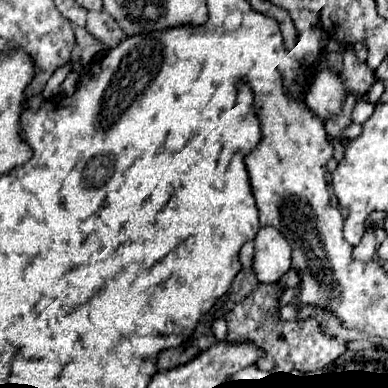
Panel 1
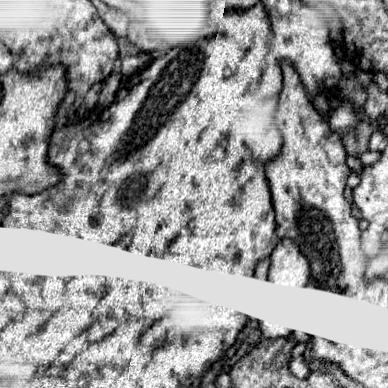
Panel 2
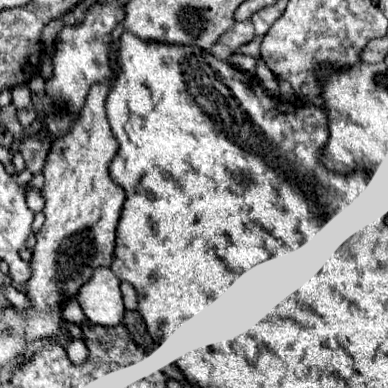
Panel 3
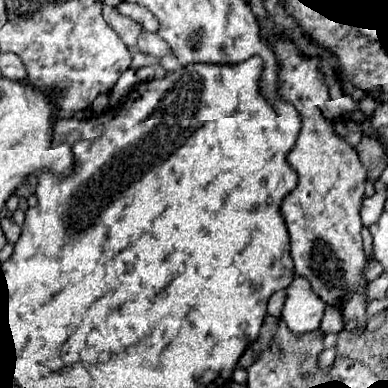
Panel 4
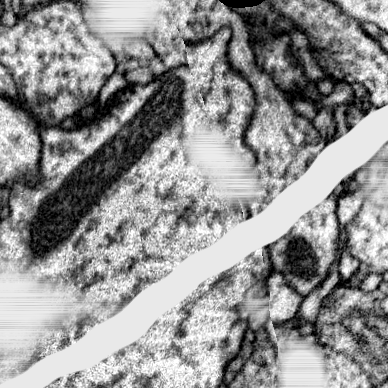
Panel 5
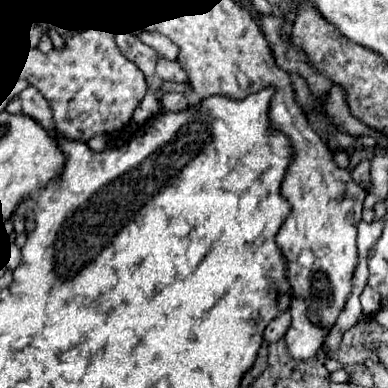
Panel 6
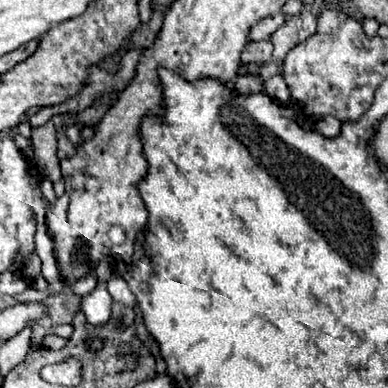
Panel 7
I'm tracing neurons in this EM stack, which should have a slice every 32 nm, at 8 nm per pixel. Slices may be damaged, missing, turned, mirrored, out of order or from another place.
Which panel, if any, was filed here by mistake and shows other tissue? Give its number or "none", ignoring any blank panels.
none

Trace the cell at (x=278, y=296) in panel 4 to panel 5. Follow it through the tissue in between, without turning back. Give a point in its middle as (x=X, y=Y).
(x=258, y=317)

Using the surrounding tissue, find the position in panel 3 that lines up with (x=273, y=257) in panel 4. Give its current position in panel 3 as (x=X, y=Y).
(x=132, y=248)

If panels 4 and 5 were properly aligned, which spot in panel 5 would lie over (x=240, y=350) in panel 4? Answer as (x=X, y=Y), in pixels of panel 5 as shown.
(x=223, y=367)

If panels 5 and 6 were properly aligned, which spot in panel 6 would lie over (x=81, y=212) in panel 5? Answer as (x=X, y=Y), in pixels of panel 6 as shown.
(x=109, y=232)

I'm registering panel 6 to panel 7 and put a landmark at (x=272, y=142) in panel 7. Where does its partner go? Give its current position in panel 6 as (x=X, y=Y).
(x=154, y=162)

